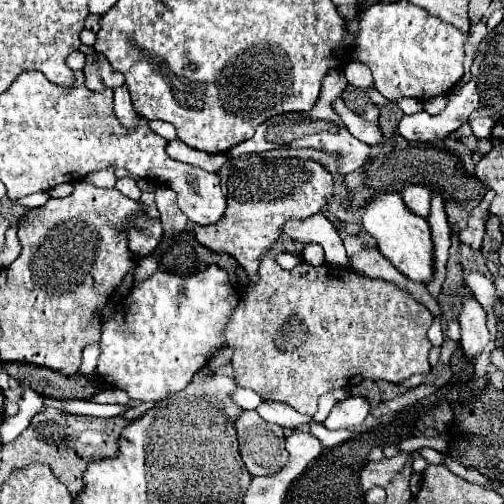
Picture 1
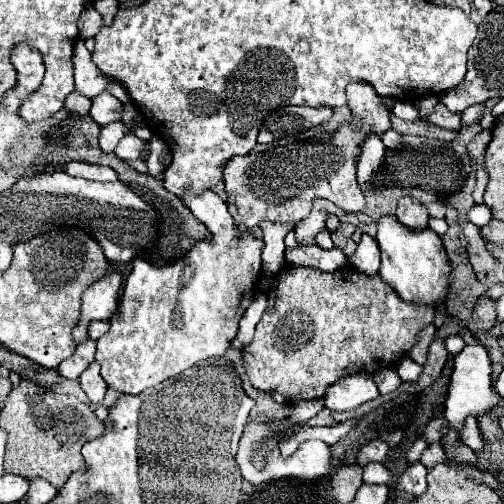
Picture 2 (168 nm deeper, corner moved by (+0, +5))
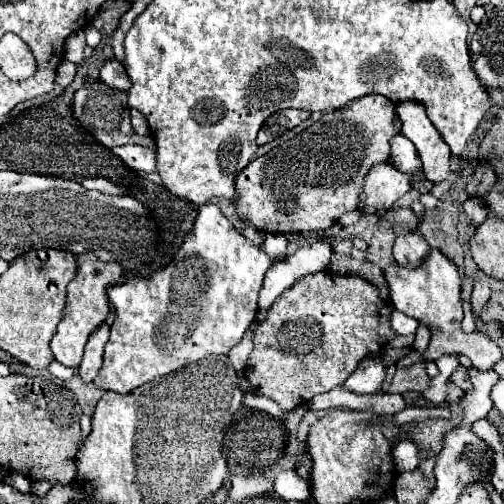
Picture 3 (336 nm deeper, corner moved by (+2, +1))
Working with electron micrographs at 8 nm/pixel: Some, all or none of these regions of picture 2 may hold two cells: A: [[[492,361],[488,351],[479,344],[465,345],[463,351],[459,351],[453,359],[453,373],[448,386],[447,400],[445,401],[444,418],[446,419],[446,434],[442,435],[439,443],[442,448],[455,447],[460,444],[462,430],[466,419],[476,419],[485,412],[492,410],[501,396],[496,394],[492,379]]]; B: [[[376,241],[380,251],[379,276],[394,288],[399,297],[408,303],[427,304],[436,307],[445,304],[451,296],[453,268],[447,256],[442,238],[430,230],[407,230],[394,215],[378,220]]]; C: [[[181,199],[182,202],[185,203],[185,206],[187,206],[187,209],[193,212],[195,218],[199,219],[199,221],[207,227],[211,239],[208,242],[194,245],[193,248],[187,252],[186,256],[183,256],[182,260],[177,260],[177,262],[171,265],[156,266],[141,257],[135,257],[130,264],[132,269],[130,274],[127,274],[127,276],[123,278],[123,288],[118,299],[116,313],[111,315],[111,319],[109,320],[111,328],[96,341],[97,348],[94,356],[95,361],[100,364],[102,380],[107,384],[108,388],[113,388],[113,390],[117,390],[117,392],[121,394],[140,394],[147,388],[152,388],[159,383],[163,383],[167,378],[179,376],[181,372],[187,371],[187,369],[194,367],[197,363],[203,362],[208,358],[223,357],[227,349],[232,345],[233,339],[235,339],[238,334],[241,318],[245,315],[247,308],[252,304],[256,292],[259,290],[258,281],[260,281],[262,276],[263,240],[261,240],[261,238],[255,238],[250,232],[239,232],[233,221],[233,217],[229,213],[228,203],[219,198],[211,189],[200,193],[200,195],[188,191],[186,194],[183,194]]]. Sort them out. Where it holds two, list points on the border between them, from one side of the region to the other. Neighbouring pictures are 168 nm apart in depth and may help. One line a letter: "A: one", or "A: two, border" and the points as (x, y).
A: one
B: one
C: one

